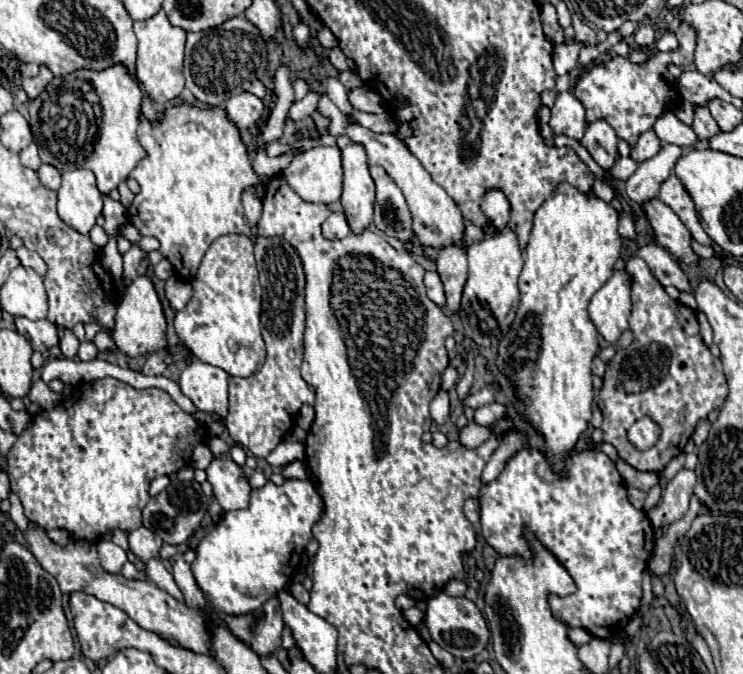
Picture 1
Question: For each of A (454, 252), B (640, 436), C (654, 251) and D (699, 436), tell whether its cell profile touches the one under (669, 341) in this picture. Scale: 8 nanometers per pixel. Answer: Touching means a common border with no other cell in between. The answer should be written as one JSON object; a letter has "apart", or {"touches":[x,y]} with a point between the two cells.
{"A":"apart","B":{"touches":[654,444]},"C":{"touches":[650,270]},"D":{"touches":[695,427]}}

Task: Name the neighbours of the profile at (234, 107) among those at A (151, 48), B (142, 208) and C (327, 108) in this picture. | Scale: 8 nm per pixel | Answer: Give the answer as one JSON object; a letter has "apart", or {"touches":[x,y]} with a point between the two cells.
{"A":"apart","B":{"touches":[230,118]},"C":"apart"}

